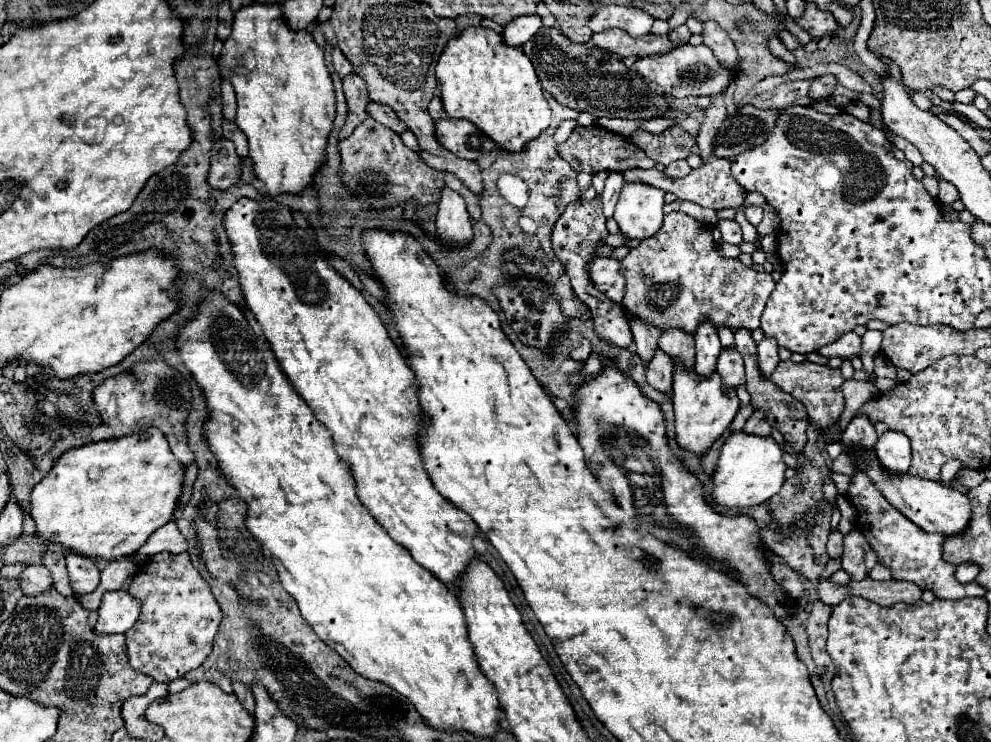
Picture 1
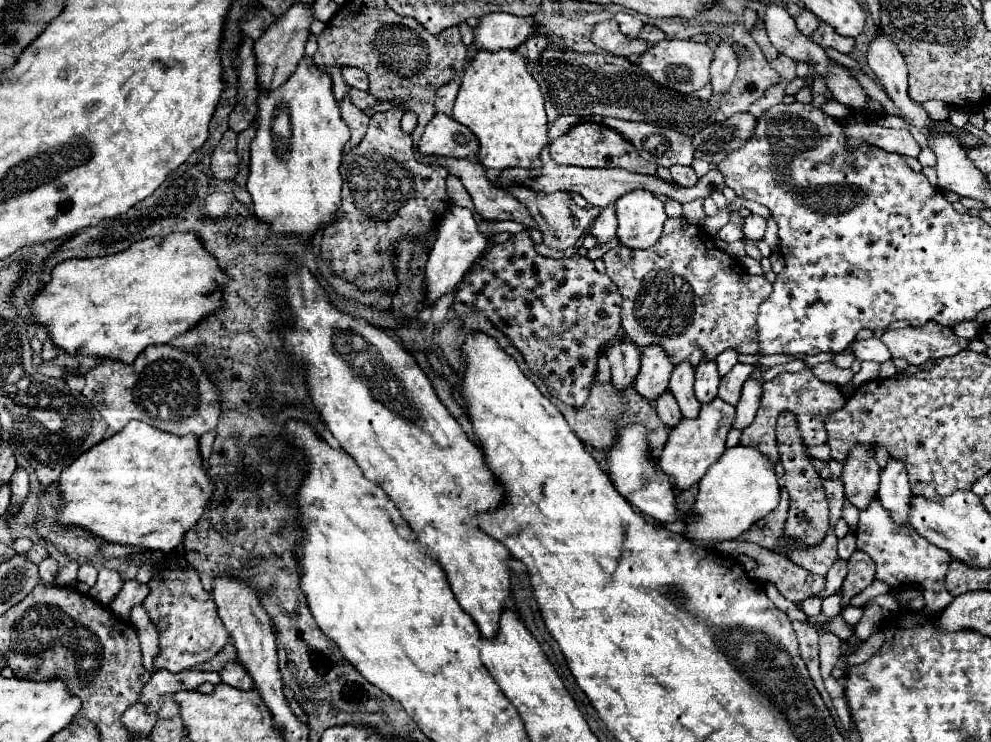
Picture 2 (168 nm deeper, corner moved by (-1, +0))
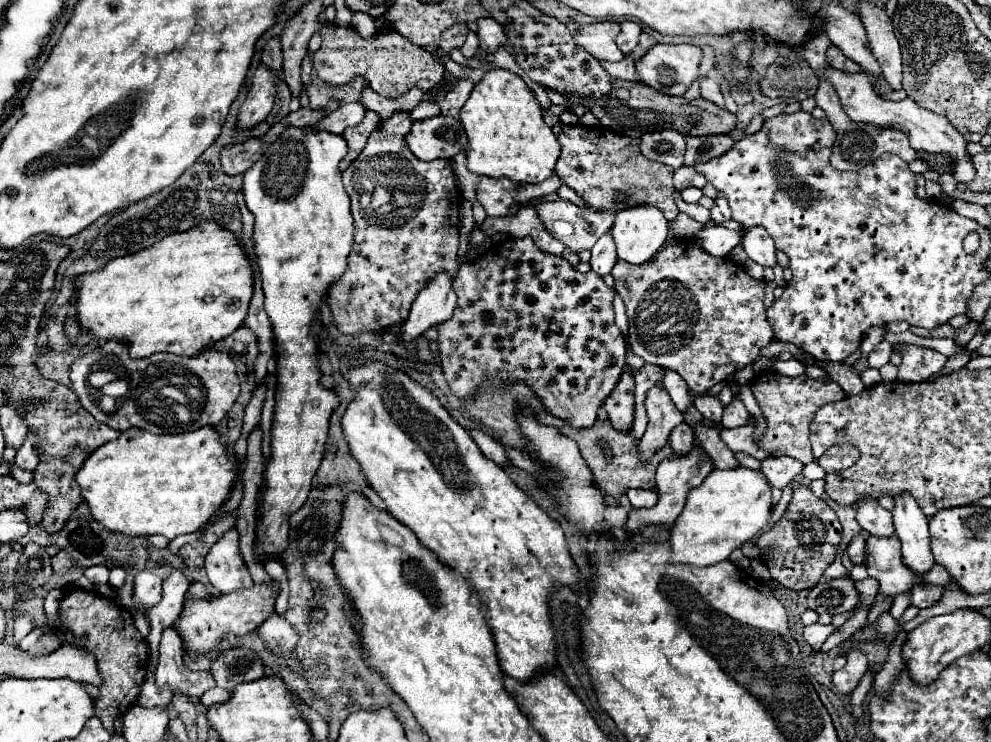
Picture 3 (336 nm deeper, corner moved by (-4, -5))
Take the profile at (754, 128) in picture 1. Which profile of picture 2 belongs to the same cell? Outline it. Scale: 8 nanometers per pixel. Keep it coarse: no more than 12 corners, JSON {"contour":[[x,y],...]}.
{"contour":[[736,113],[692,137],[694,159],[720,163],[752,135],[756,117]]}

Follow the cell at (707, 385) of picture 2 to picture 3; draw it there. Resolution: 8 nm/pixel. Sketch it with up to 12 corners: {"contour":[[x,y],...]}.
{"contour":[[715,394],[695,396],[695,408],[721,422],[723,404]]}

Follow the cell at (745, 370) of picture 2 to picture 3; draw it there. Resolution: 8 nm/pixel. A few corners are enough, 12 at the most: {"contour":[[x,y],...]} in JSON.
{"contour":[[733,396],[725,406],[721,424],[725,428],[739,428],[747,422],[745,404]]}

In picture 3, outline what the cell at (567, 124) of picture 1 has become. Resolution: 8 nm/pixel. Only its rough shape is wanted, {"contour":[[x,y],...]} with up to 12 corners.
{"contour":[[557,172],[541,184],[483,176],[477,200],[487,216],[507,216],[513,204],[555,194]]}

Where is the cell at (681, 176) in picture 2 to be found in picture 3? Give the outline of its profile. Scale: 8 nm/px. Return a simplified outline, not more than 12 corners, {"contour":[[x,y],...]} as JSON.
{"contour":[[683,166],[673,174],[677,190],[689,188],[697,170]]}

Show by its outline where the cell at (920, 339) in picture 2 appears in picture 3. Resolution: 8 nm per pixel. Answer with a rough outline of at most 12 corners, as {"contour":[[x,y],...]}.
{"contour":[[897,344],[897,378],[929,380],[947,356],[917,344]]}

